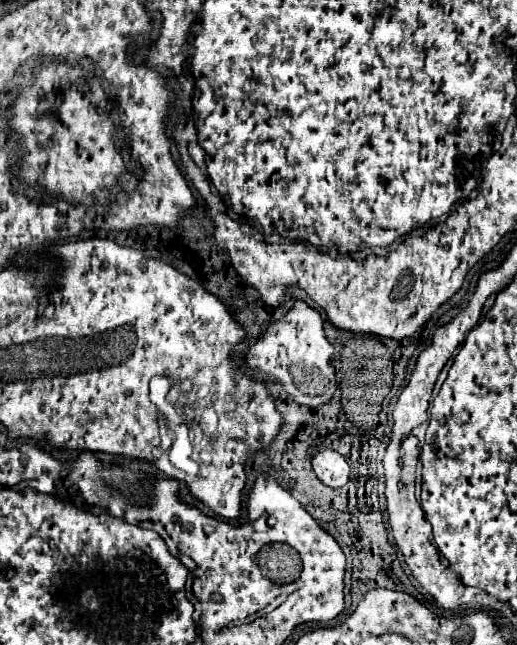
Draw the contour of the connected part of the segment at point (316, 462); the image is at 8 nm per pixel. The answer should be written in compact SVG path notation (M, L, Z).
M335 450L319 452L313 458L313 470L317 478L331 488L343 488L349 482L349 464Z

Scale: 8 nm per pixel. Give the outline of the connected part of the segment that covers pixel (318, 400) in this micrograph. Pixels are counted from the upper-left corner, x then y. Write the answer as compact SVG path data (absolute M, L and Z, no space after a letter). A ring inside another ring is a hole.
M295 302L295 308L293 310L289 310L279 322L273 322L267 328L267 332L257 340L257 344L249 348L245 360L247 360L249 368L261 370L265 374L275 376L285 386L285 390L291 394L291 398L297 404L305 404L309 408L315 408L315 406L321 406L321 404L329 402L333 398L335 390L337 390L335 364L333 364L335 362L335 348L325 338L321 314L317 310L313 310L313 308L309 308L305 302Z

